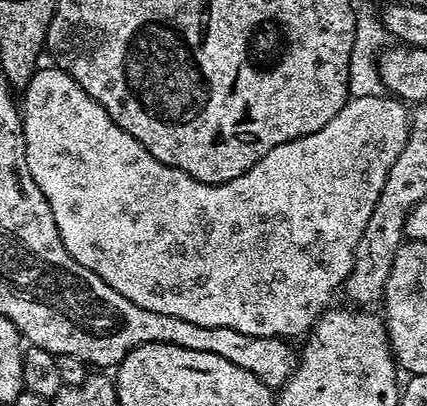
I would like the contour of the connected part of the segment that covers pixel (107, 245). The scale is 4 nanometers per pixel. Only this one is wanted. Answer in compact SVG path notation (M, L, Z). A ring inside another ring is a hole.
M54 66L36 68L33 78L28 82L27 87L22 89L21 96L23 96L23 100L21 99L21 115L23 118L23 133L27 143L29 174L33 174L33 182L37 182L41 194L45 194L45 198L53 210L53 218L57 222L57 230L61 234L61 242L65 242L65 250L69 250L69 254L73 254L73 258L77 258L77 262L81 262L81 266L85 266L85 270L93 270L93 274L97 274L97 278L101 278L109 286L113 286L113 290L117 290L117 294L129 298L129 302L133 302L138 308L153 310L157 314L169 314L173 318L185 318L185 322L193 322L197 326L225 326L229 330L241 330L241 334L253 334L254 336L292 338L291 336L299 336L302 332L310 333L312 331L316 320L332 303L331 295L335 291L338 293L343 287L343 281L346 280L349 270L353 266L357 242L361 242L361 234L365 234L365 226L369 226L369 216L373 214L373 206L377 206L377 198L381 198L381 190L385 186L385 180L389 178L389 172L393 170L393 164L397 162L397 156L401 154L401 150L407 142L409 131L408 109L403 109L406 107L398 99L392 98L387 94L381 97L357 98L355 100L351 98L348 99L347 104L330 122L325 126L321 126L321 130L317 130L305 138L297 138L293 142L285 142L281 146L269 150L269 154L265 154L265 158L257 161L244 176L238 176L224 184L202 184L200 180L194 180L192 176L185 174L181 170L157 162L157 158L153 158L153 154L149 154L149 150L145 150L141 146L141 142L137 142L137 138L133 138L133 134L125 134L125 130L121 130L121 126L117 126L117 122L113 122L109 118L109 114L105 114L102 106L93 98L89 98L89 94L85 94L85 90L81 90L79 83L69 74L65 74L60 68Z

